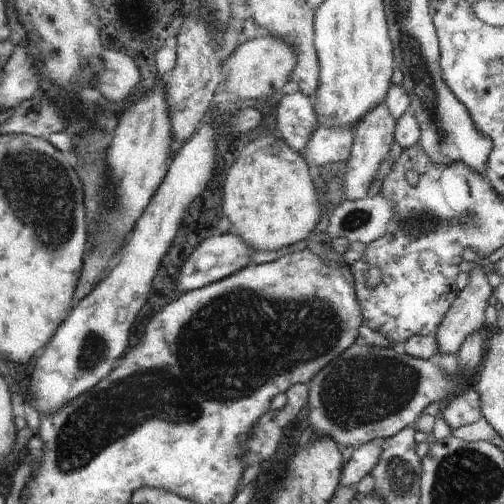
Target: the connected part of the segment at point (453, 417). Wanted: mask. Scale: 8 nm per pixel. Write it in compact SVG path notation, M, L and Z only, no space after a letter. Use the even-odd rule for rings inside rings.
M472 386L459 392L442 410L442 418L451 430L478 422L482 417L479 394Z

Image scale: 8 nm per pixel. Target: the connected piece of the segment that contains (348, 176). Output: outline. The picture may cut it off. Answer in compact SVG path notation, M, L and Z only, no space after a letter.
M384 102L380 106L376 106L376 108L372 108L372 112L364 114L364 118L356 124L351 156L341 176L342 180L344 180L342 182L344 199L354 201L367 198L369 188L374 182L374 176L378 175L381 163L388 158L388 154L393 148L395 128L395 120L390 116Z

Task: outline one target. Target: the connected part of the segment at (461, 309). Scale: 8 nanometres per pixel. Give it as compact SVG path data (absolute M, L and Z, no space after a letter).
M476 262L476 264L477 266L471 272L468 272L468 285L458 290L457 298L452 302L452 306L450 306L448 313L444 316L438 332L433 335L438 342L440 356L442 354L457 355L466 336L476 332L480 326L486 325L484 312L489 306L488 300L490 296L493 296L493 288L488 281L488 274L484 272L482 262Z

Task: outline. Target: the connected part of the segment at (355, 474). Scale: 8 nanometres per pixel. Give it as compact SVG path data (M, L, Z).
M371 441L357 447L350 460L344 463L339 486L356 486L357 482L372 472L380 460L380 454L382 454L382 448Z

